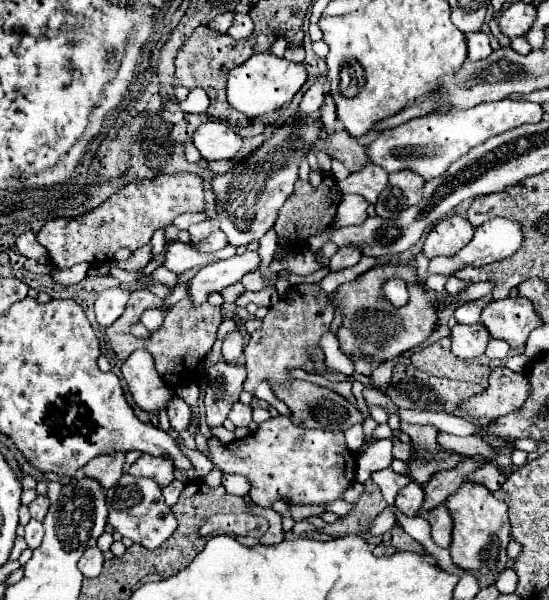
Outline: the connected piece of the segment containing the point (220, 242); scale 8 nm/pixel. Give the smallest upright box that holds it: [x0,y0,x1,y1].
[197,231,227,253]

